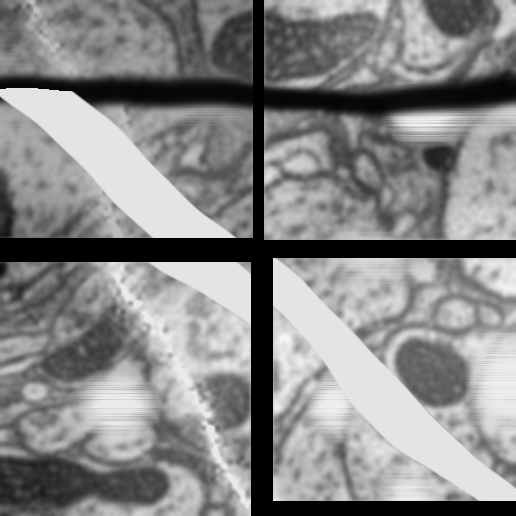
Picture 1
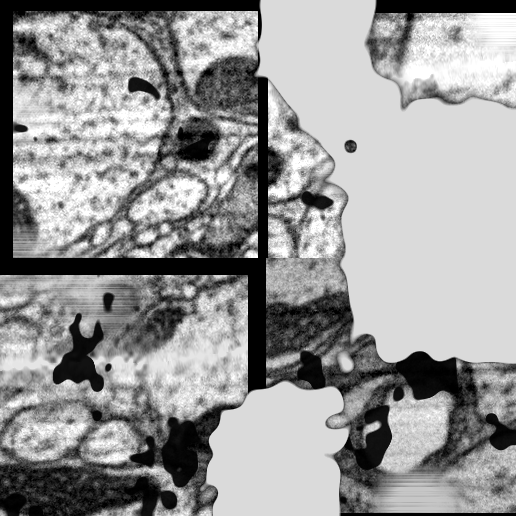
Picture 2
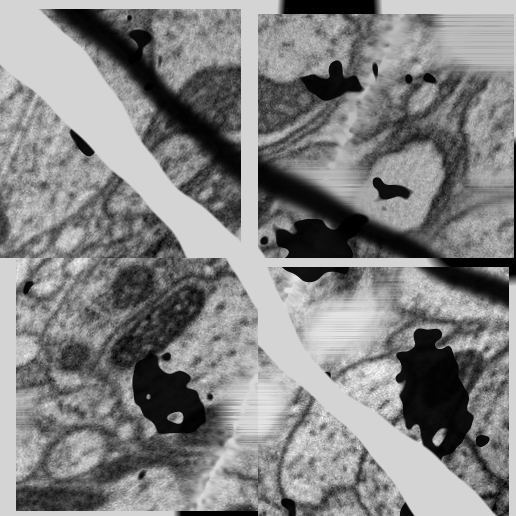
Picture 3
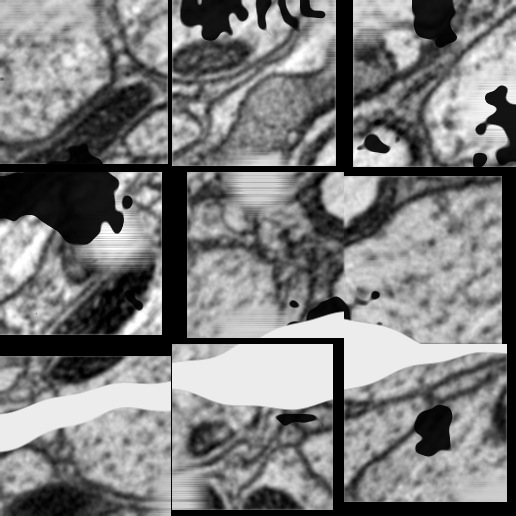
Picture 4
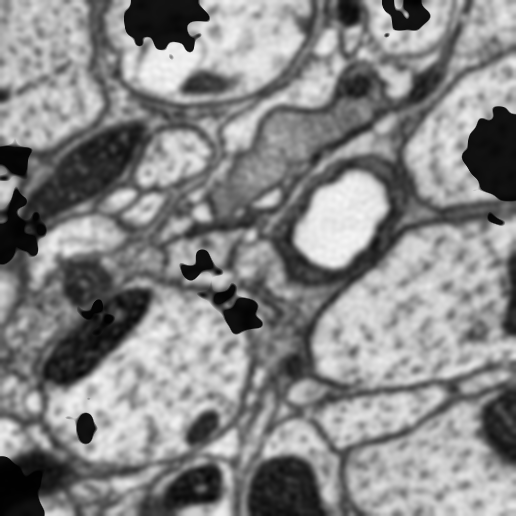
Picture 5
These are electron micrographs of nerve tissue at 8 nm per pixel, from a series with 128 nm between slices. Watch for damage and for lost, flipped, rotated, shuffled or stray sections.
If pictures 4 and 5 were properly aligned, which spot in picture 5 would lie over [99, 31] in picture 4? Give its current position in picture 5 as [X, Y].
[106, 60]

